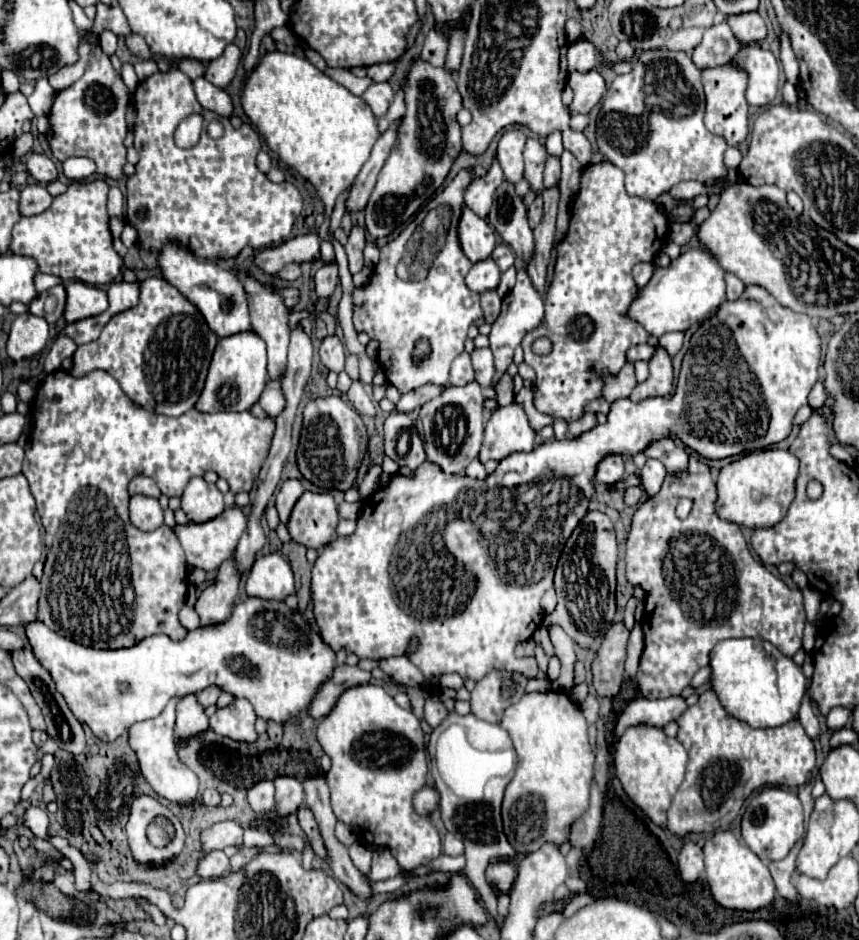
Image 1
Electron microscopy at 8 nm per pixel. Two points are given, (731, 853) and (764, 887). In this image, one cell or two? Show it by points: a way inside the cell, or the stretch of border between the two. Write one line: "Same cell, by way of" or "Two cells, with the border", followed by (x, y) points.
Same cell, by way of (755, 880), (764, 880)

